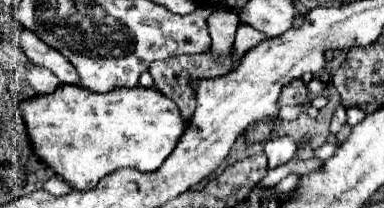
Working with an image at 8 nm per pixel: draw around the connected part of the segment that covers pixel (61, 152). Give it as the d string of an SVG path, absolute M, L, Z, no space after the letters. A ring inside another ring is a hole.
M63 84L51 94L23 100L19 110L37 160L75 190L91 190L101 178L119 168L159 170L185 130L175 102L153 88L141 86L97 94L75 84Z

